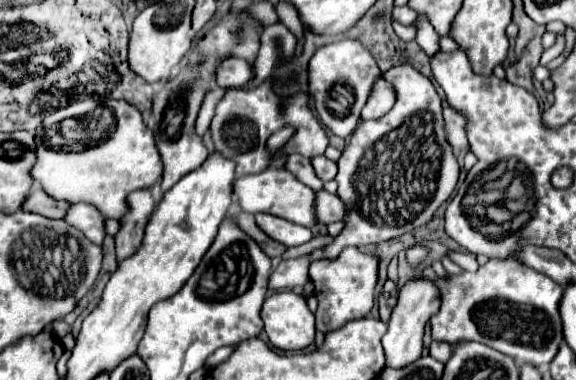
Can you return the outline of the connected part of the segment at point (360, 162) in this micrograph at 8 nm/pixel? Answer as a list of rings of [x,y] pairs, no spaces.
[[[400,64],[384,72],[384,78],[392,82],[396,88],[398,100],[394,108],[378,118],[378,120],[368,120],[358,124],[354,134],[350,136],[342,158],[338,160],[338,196],[346,204],[346,228],[336,240],[312,254],[304,255],[296,260],[282,260],[270,274],[270,290],[280,290],[280,288],[294,288],[294,286],[304,286],[308,282],[308,266],[312,260],[318,258],[334,258],[338,256],[346,246],[368,246],[368,244],[380,244],[390,238],[402,236],[406,232],[412,232],[414,228],[426,224],[432,214],[440,208],[444,200],[448,200],[456,188],[458,182],[458,162],[452,154],[450,144],[446,142],[446,132],[444,132],[444,118],[442,118],[442,102],[440,96],[434,88],[434,84],[422,76],[418,70],[414,70],[410,64]]]

